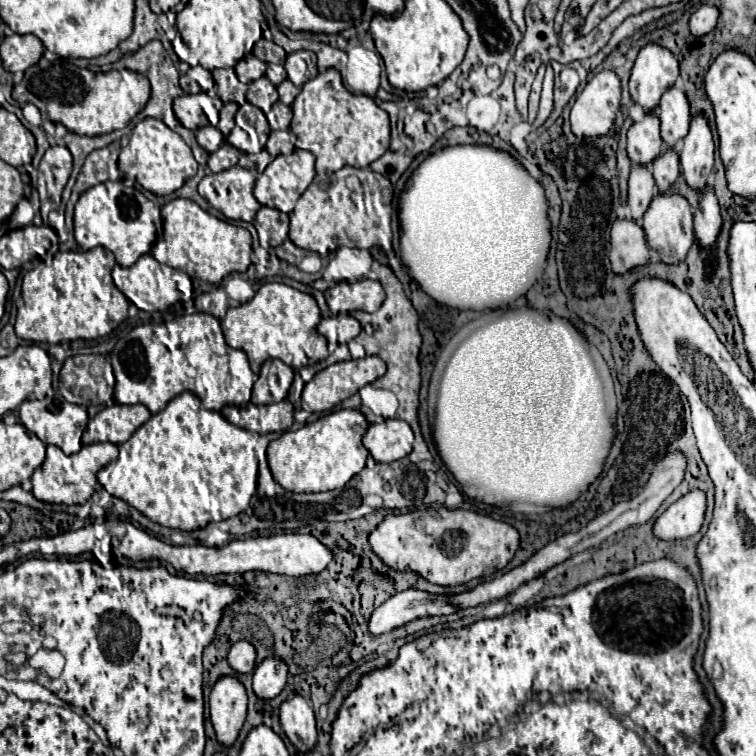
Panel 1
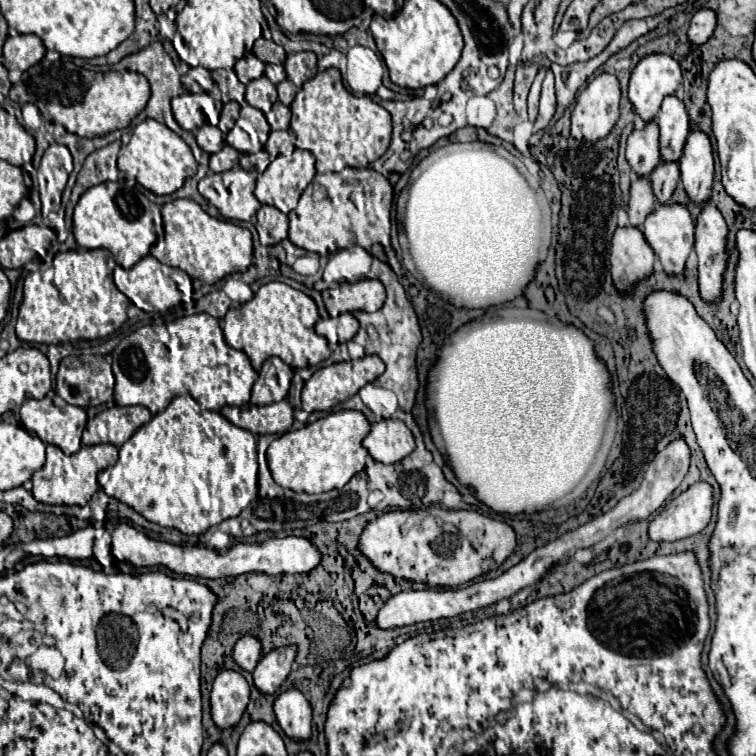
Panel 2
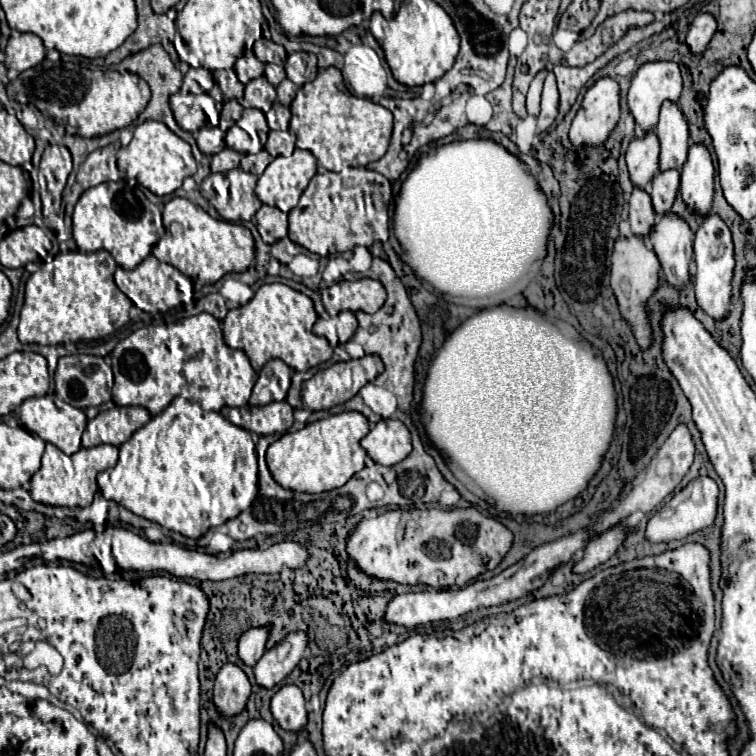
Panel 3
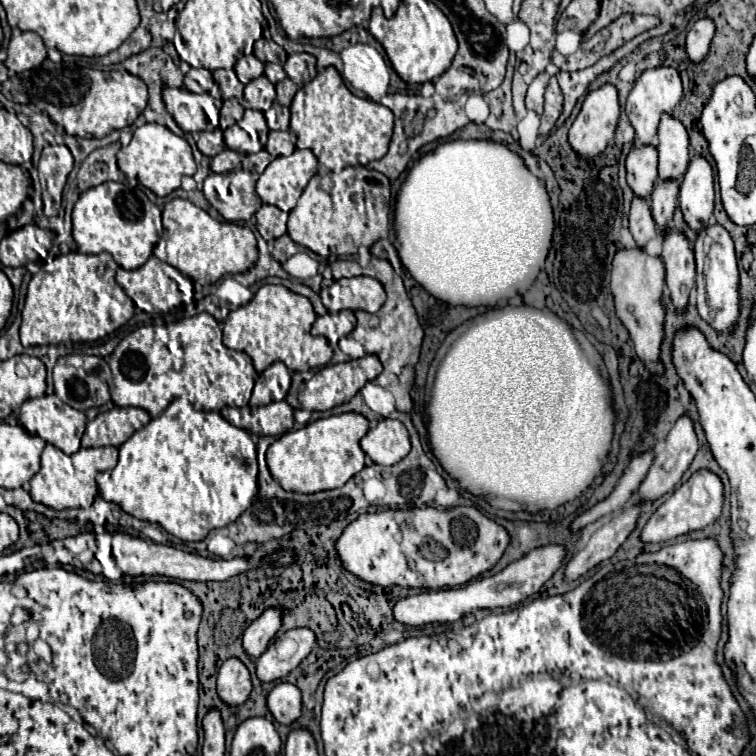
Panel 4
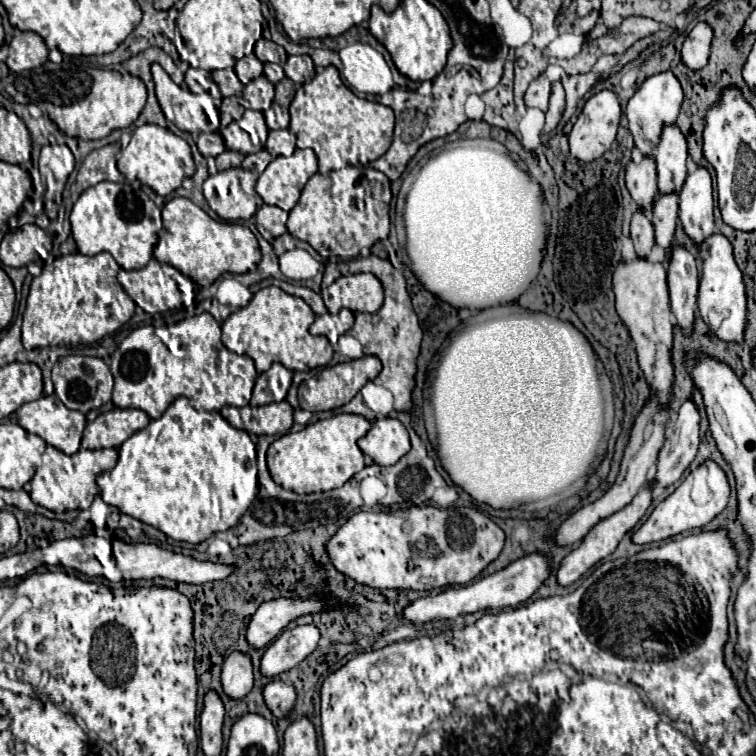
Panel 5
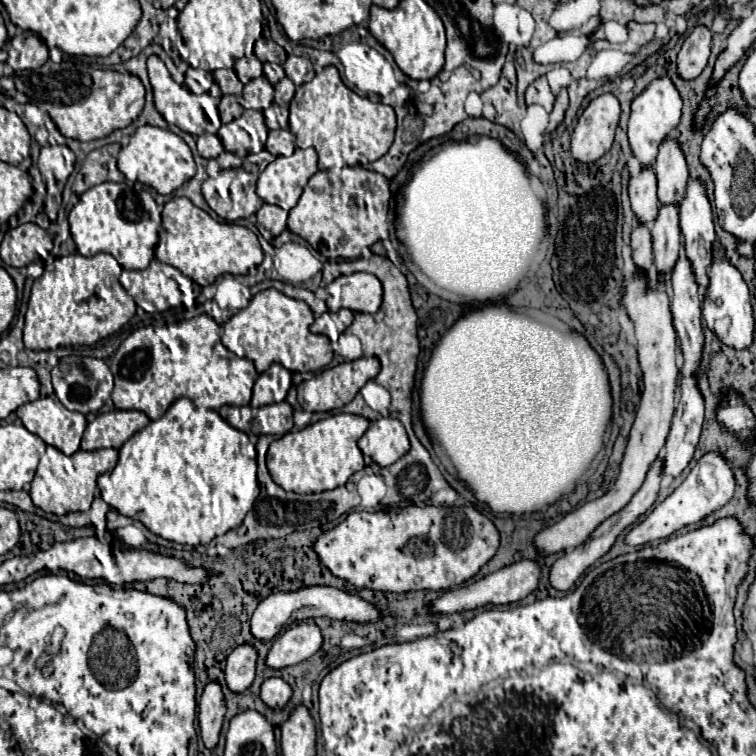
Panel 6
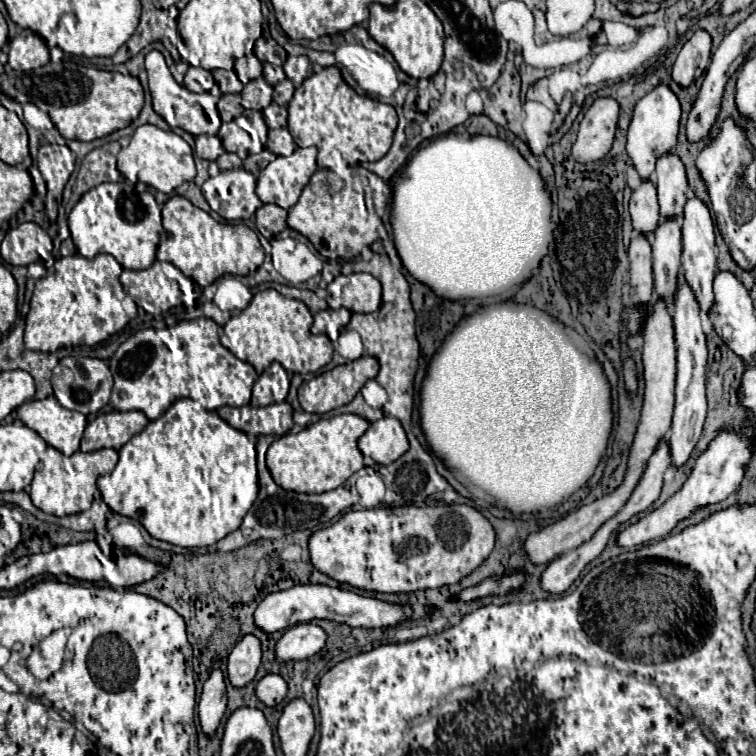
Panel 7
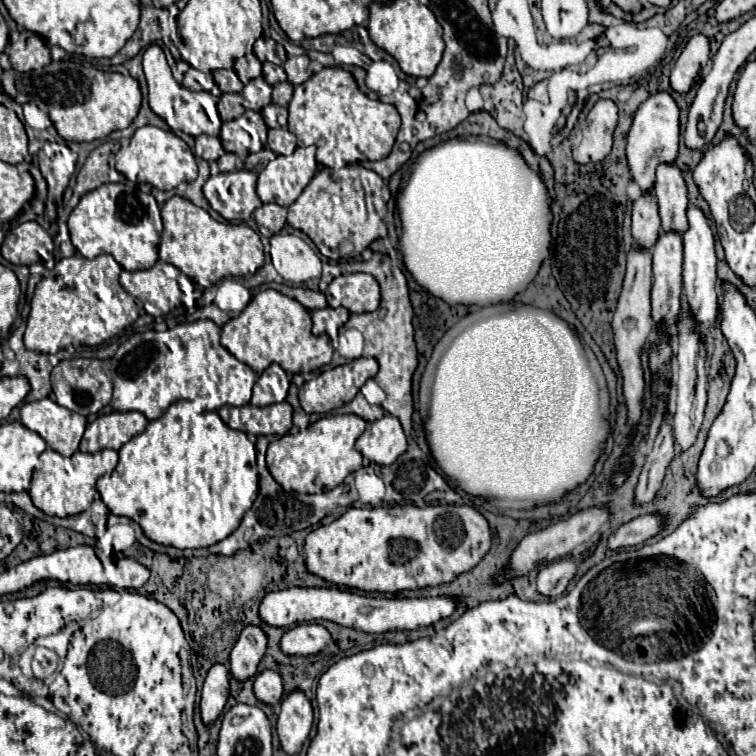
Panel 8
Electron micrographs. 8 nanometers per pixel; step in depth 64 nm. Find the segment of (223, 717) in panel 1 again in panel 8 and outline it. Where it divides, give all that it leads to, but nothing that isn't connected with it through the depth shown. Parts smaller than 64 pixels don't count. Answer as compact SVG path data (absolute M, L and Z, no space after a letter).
M244 626L238 642L230 652L230 672L236 680L246 680L256 674L258 662L266 652L268 638L260 626Z

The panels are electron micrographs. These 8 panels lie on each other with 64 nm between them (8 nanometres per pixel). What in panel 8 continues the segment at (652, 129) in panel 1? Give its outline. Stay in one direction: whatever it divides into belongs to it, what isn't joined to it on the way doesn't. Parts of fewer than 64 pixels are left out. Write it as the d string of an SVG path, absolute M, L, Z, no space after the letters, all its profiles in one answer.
M650 192L632 204L632 236L638 248L652 248L660 236L658 204Z

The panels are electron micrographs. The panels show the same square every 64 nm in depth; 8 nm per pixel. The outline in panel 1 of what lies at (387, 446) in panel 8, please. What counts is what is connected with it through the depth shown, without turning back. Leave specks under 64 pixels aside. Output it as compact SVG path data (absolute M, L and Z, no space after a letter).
M398 418L384 420L380 424L370 424L362 438L362 444L378 462L396 462L412 452L414 434L412 428Z

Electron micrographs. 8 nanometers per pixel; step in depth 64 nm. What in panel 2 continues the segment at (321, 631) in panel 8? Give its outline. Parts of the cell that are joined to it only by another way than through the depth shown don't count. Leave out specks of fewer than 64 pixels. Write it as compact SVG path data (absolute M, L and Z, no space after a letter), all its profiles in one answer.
M286 646L276 648L270 654L264 654L252 672L254 686L264 694L274 694L280 688L280 684L288 678L296 652L296 646Z

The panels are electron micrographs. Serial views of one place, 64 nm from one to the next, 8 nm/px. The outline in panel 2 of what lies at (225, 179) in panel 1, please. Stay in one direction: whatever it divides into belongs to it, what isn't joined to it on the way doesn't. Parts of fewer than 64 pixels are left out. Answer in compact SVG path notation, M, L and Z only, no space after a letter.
M236 166L222 174L208 174L200 180L198 192L216 206L224 218L248 222L262 206L254 196L254 186L256 174Z

